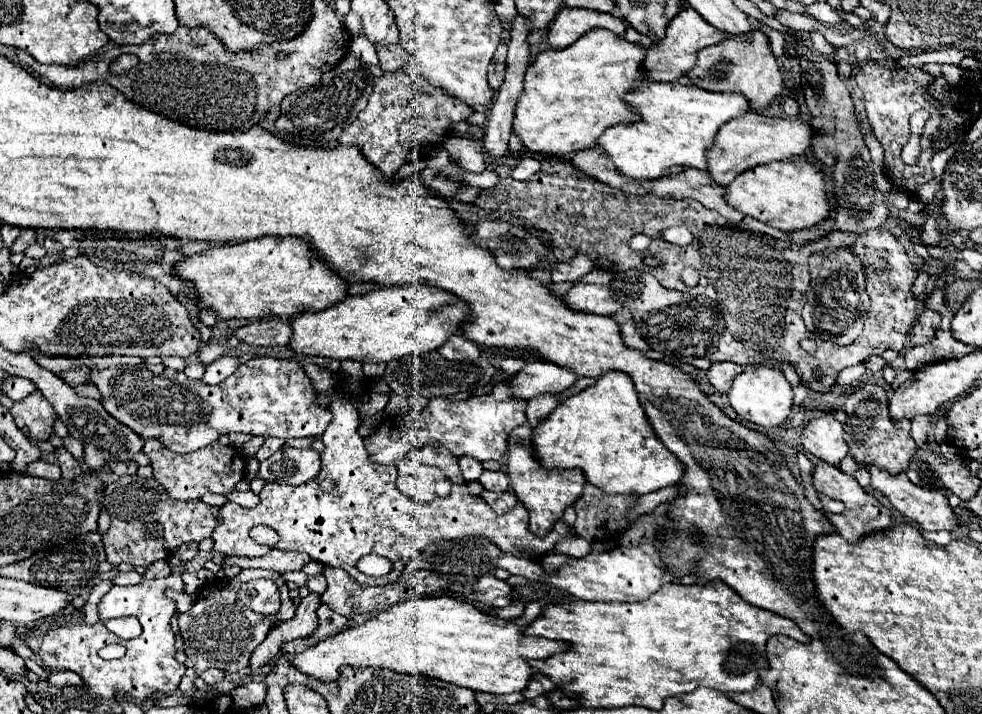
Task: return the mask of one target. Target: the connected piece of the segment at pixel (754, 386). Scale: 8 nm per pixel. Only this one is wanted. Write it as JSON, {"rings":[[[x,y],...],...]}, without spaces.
{"rings":[[[755,367],[755,369],[745,369],[739,377],[735,377],[731,391],[729,391],[729,405],[733,411],[755,425],[761,425],[765,429],[779,427],[785,423],[785,419],[791,415],[791,399],[793,399],[793,389],[783,377],[781,371],[769,369],[769,367]]]}

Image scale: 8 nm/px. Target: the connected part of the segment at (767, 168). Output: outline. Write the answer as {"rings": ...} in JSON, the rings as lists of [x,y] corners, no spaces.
{"rings":[[[773,161],[747,169],[727,185],[725,201],[733,209],[787,233],[813,227],[829,217],[825,173],[807,161]]]}

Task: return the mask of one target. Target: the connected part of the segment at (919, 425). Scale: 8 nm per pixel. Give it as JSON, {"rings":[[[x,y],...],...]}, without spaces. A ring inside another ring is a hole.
{"rings":[[[918,415],[913,419],[913,427],[911,427],[911,435],[915,439],[917,445],[925,445],[927,439],[929,439],[929,425],[935,423],[935,419],[927,417],[927,415]]]}

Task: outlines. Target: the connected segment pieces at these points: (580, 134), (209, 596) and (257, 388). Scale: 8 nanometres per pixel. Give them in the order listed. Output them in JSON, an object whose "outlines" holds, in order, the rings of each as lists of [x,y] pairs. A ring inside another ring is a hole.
{"outlines":[[[[595,29],[591,33],[585,33],[579,37],[573,45],[565,49],[547,49],[535,57],[535,61],[527,67],[525,73],[525,89],[521,91],[517,105],[515,105],[515,117],[513,117],[513,133],[519,135],[523,147],[531,155],[541,157],[569,157],[577,151],[591,149],[595,145],[595,139],[603,135],[603,131],[617,123],[631,123],[635,121],[635,113],[631,107],[625,105],[623,95],[627,89],[635,89],[637,85],[643,85],[641,79],[645,47],[643,45],[629,45],[623,37],[615,37],[607,29]]],[[[256,569],[241,570],[237,577],[233,579],[215,579],[203,585],[197,601],[193,603],[193,607],[179,615],[179,631],[185,643],[185,667],[187,673],[183,675],[181,683],[179,683],[179,691],[185,695],[193,695],[193,679],[199,677],[205,669],[221,669],[225,673],[235,673],[235,671],[243,671],[249,667],[249,657],[253,653],[253,649],[267,637],[269,629],[281,621],[289,621],[295,615],[295,603],[289,597],[289,589],[283,577],[273,575],[275,571],[266,569],[257,569],[258,578],[277,579],[279,591],[281,591],[281,609],[279,613],[275,613],[275,617],[259,617],[257,613],[246,609],[243,613],[235,613],[235,601],[237,593],[241,586],[249,581],[256,579]],[[268,573],[268,577],[265,577]]],[[[259,357],[259,359],[251,359],[249,363],[243,363],[239,365],[239,369],[227,377],[223,383],[219,385],[205,385],[203,381],[193,381],[189,379],[183,371],[173,371],[165,365],[151,365],[151,363],[143,363],[143,365],[135,365],[133,369],[129,367],[109,367],[109,369],[103,369],[103,371],[93,371],[91,373],[91,381],[95,383],[95,387],[101,391],[103,399],[103,407],[123,425],[127,425],[131,431],[135,431],[139,437],[143,439],[159,439],[163,445],[167,445],[167,449],[179,453],[179,455],[187,455],[187,453],[193,453],[201,447],[207,447],[211,445],[213,441],[217,441],[221,435],[229,435],[229,433],[247,433],[247,435],[257,435],[257,437],[281,437],[281,439],[289,439],[289,437],[313,437],[313,439],[319,439],[323,435],[323,431],[327,429],[327,425],[331,423],[331,411],[323,405],[315,405],[315,397],[317,397],[317,391],[313,387],[313,381],[305,375],[305,369],[295,363],[295,361],[281,361],[281,359],[271,359],[271,357]]]]}

